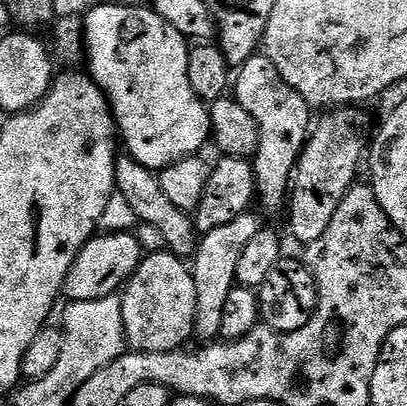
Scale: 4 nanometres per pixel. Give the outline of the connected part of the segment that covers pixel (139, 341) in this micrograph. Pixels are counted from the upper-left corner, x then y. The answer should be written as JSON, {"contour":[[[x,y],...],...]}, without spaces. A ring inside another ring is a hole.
{"contour":[[[151,253],[140,262],[121,291],[126,346],[133,351],[178,351],[195,328],[196,290],[191,268],[178,255]]]}

